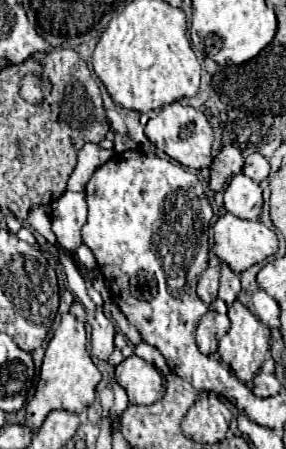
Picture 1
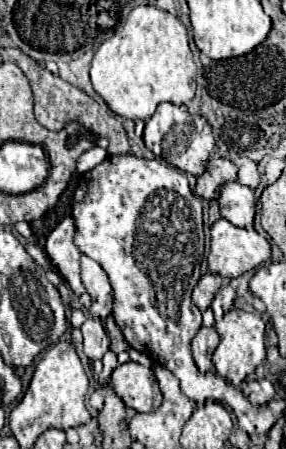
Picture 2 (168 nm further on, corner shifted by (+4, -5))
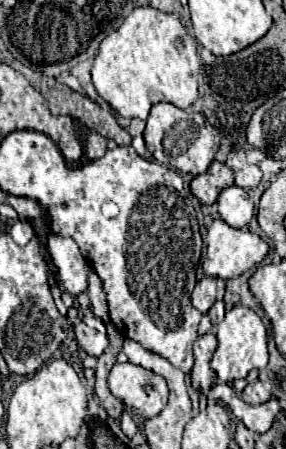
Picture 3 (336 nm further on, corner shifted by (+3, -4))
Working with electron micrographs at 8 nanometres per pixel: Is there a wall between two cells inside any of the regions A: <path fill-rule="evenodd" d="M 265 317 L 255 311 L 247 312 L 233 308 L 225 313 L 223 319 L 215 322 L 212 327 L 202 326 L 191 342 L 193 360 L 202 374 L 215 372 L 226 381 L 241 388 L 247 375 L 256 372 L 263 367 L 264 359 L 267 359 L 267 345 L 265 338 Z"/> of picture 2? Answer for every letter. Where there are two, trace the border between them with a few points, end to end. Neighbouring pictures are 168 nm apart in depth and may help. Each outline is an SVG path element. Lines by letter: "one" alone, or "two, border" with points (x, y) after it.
A: two, border (214, 326), (213, 328), (219, 339), (211, 355), (214, 371)

